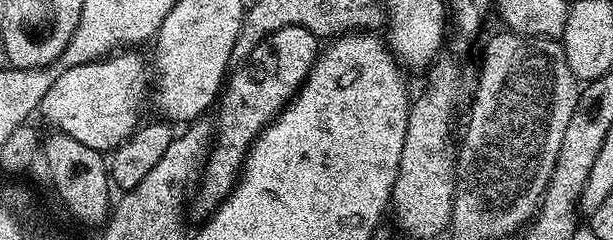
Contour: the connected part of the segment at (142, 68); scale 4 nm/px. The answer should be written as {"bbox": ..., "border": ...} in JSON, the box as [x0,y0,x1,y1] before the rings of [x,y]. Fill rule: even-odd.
{"bbox":[38,51,149,154],"border":[[[119,51],[112,56],[106,56],[98,61],[87,62],[81,66],[74,66],[61,75],[57,83],[49,88],[40,103],[38,112],[43,113],[43,117],[49,124],[60,133],[67,133],[77,143],[85,143],[85,147],[93,147],[98,153],[106,154],[114,151],[118,145],[128,141],[140,128],[139,121],[139,100],[143,97],[143,80],[149,77],[149,65],[143,62],[139,51]]]}

